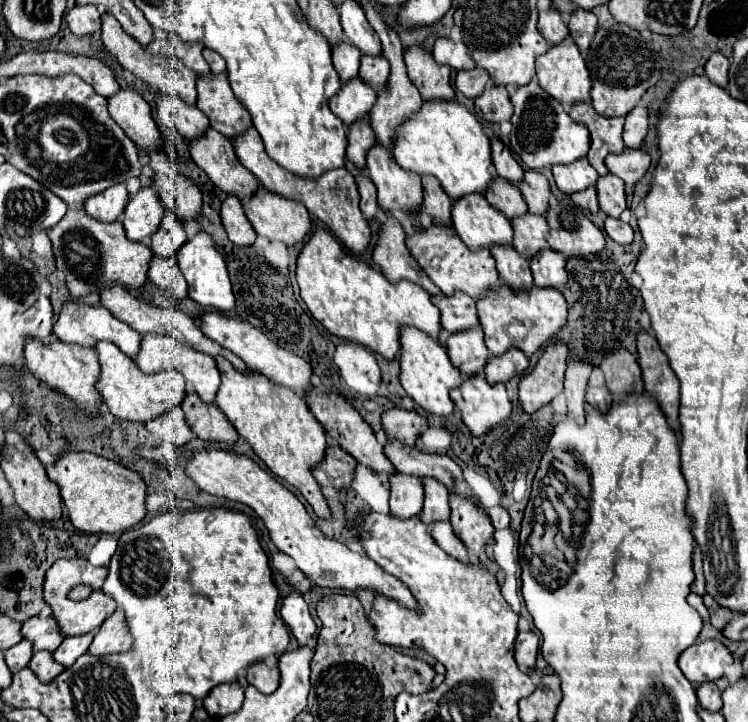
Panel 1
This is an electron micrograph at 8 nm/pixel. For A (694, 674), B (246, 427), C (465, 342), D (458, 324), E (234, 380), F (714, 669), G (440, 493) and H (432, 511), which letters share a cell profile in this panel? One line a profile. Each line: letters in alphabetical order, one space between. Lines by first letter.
A F
B E
C
D
G H

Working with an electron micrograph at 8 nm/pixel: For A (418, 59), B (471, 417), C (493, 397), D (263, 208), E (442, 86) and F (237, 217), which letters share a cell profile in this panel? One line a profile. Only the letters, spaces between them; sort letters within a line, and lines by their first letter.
A E
B C
D
F

